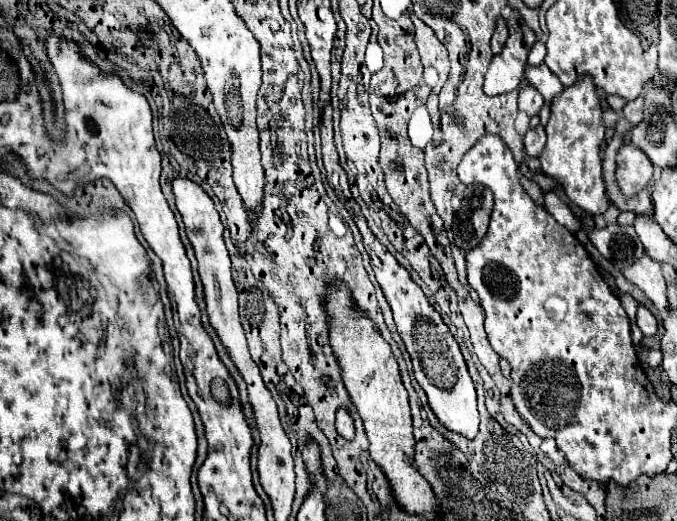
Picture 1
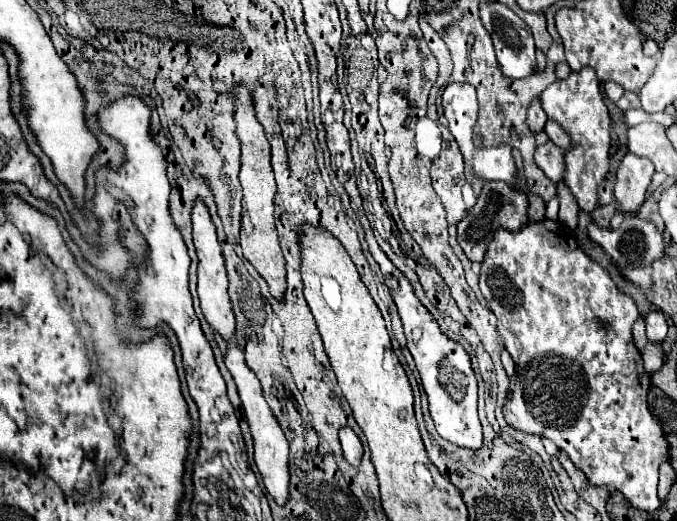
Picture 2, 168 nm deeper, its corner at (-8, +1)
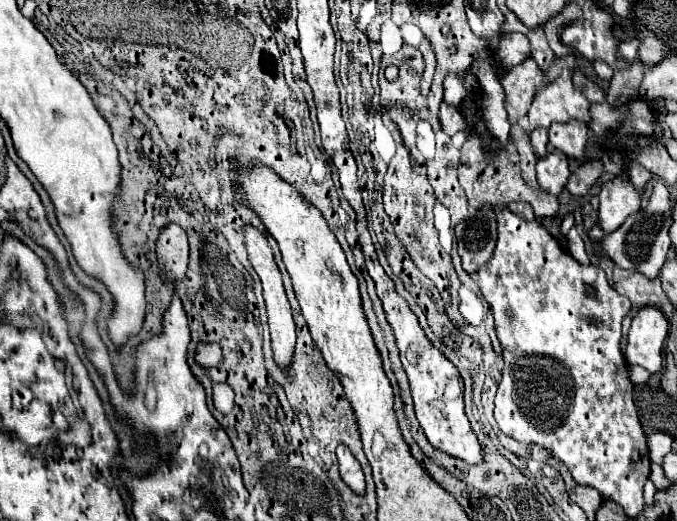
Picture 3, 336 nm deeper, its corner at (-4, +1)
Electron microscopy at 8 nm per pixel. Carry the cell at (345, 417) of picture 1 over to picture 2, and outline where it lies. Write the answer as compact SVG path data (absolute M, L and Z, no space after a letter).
M342 427L340 429L340 443L342 443L342 451L344 451L346 461L350 465L358 465L360 457L362 457L362 443L360 443L358 435L350 427Z

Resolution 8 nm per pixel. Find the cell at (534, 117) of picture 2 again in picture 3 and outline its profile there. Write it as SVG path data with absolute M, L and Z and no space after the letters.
M536 129L536 131L532 131L530 141L532 141L532 147L534 147L536 157L546 157L548 155L548 151L546 151L546 145L548 145L548 129Z

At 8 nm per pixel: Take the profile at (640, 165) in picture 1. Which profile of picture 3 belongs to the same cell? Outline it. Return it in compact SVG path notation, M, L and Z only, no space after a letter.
M628 173L624 177L614 177L604 183L600 191L600 209L598 209L598 225L604 233L614 233L628 215L640 209L640 193L630 183Z

